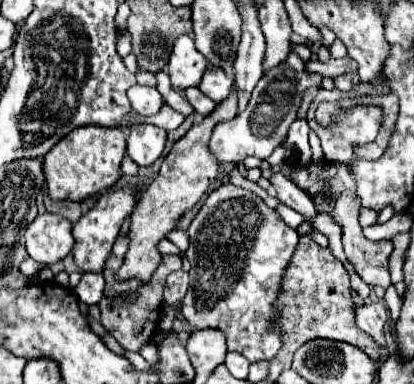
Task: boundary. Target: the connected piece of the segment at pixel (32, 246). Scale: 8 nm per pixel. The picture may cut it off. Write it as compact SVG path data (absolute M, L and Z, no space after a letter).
M58 214L36 216L26 228L26 250L40 264L54 264L64 260L74 248L72 224Z

